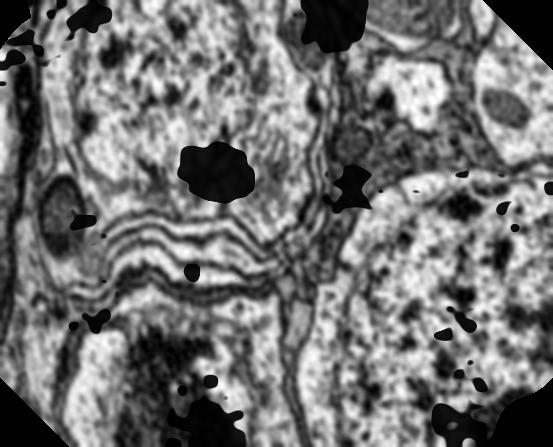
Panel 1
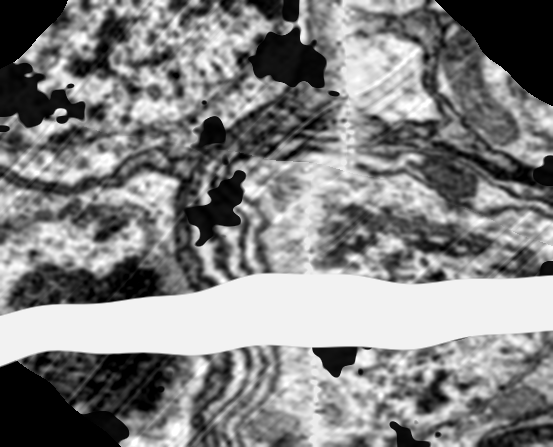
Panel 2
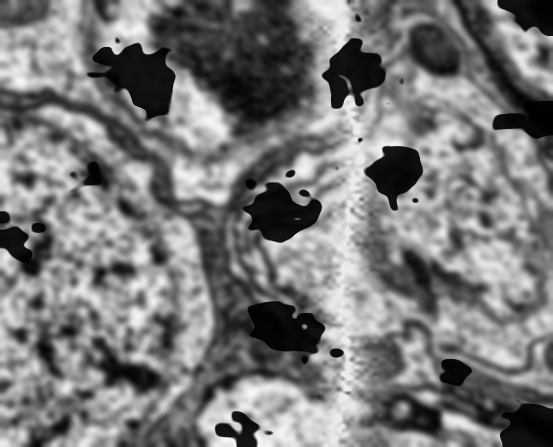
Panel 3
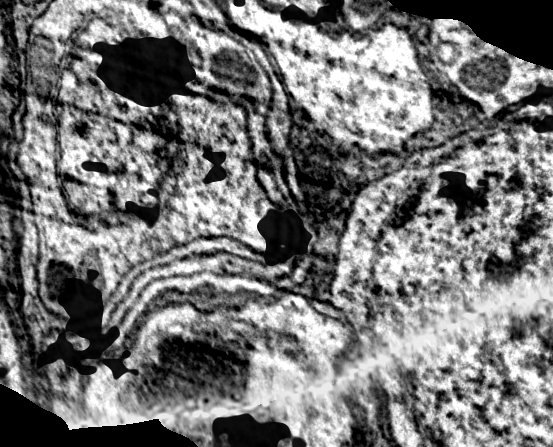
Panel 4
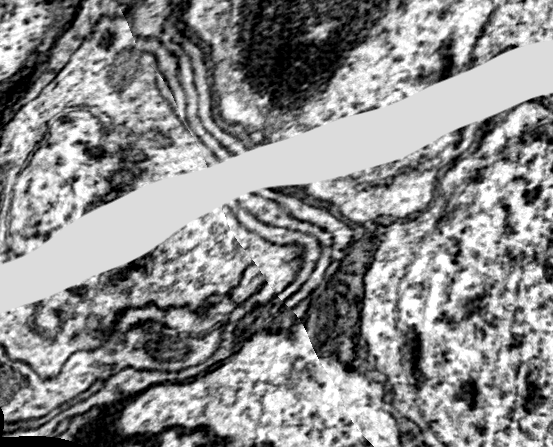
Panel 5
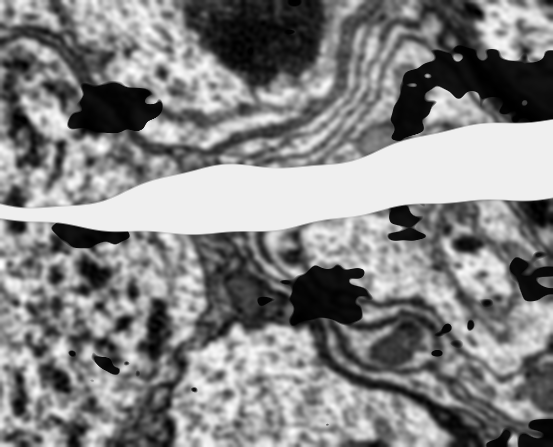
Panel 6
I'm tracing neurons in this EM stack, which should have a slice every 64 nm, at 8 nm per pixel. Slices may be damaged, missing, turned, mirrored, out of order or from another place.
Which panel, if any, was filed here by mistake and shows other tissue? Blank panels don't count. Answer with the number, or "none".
none

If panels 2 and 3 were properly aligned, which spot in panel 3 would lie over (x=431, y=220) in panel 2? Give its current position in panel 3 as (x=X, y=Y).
(x=421, y=328)

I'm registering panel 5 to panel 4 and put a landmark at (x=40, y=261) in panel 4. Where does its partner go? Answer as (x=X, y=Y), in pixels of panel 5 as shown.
(x=75, y=47)

